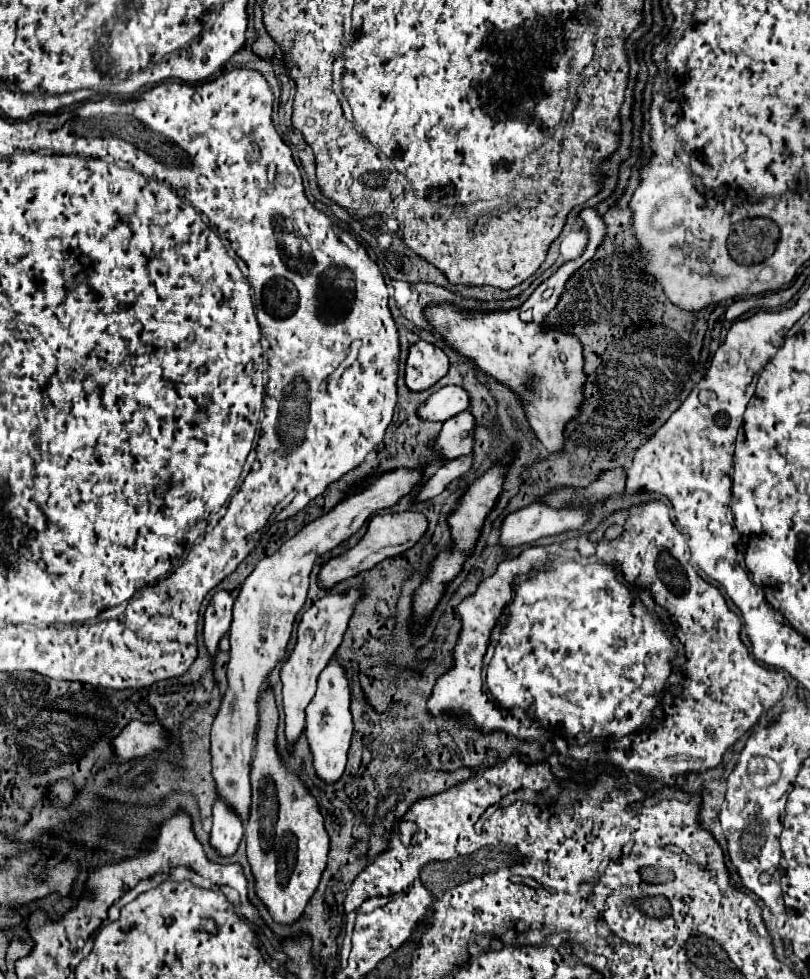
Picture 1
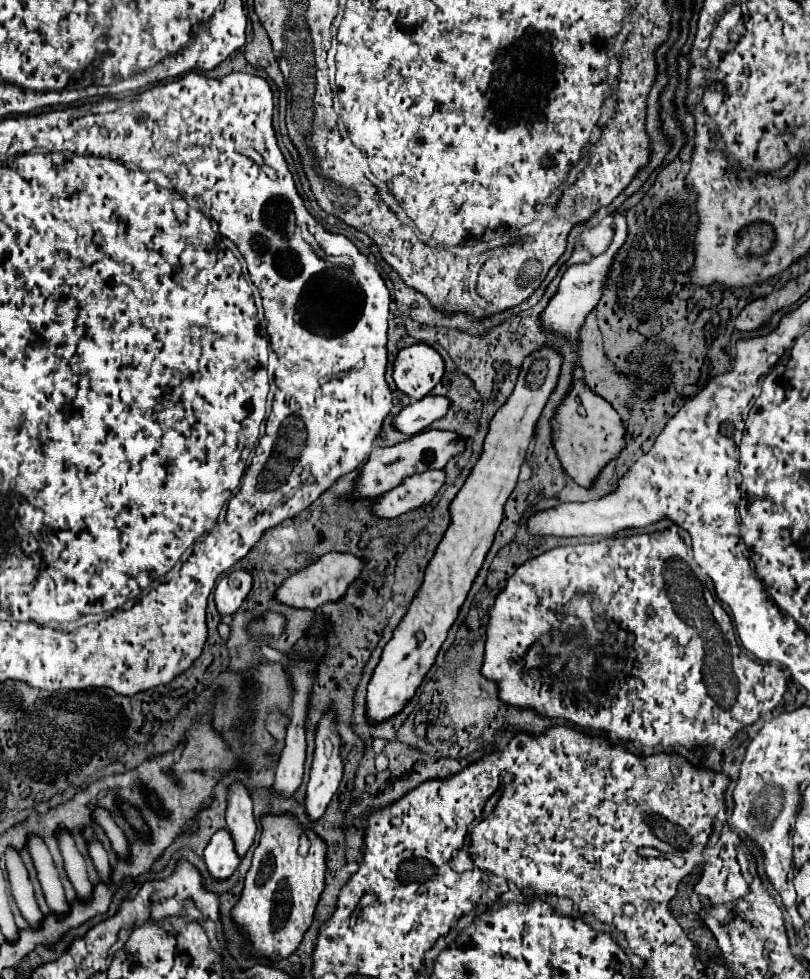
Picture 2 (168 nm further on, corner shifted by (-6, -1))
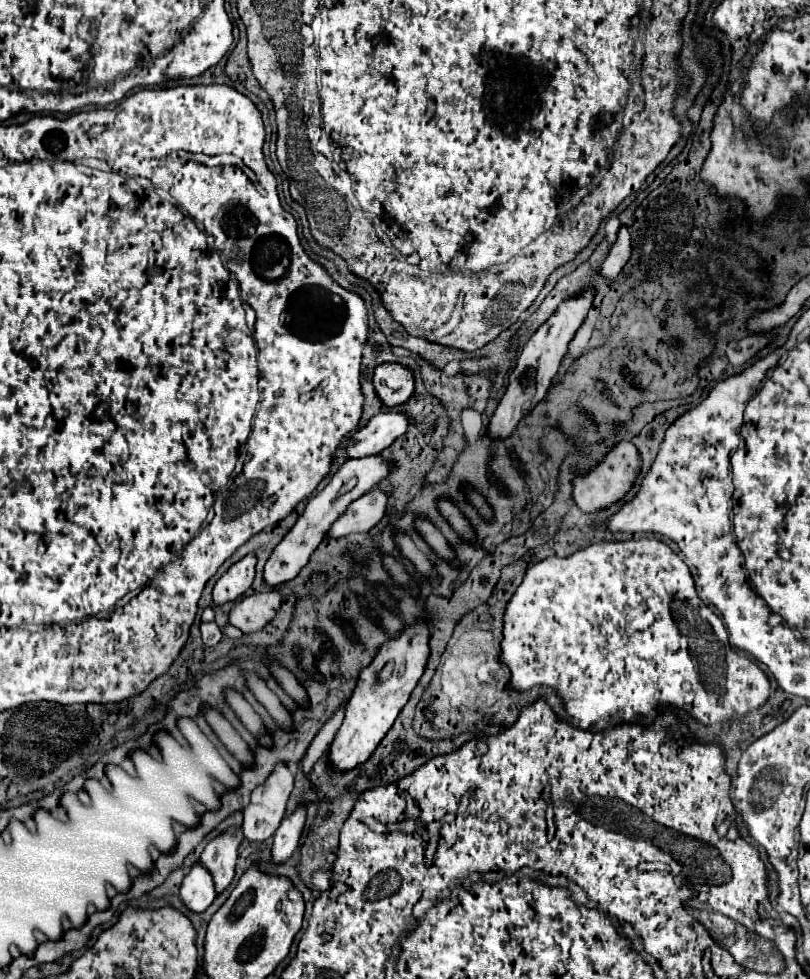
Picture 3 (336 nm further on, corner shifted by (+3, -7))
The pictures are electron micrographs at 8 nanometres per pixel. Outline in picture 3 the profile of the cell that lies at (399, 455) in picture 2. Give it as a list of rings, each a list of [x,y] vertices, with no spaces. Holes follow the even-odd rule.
[[[367,456],[367,458],[359,458],[359,460],[347,460],[331,478],[331,482],[309,500],[305,512],[299,516],[299,520],[295,522],[295,526],[287,532],[287,536],[275,546],[275,550],[271,552],[265,570],[263,570],[263,580],[269,586],[277,586],[283,584],[287,580],[293,580],[301,568],[309,562],[311,554],[315,552],[315,548],[321,544],[321,540],[325,538],[327,528],[331,526],[331,522],[335,518],[339,518],[339,512],[343,512],[343,508],[347,508],[347,504],[351,504],[353,500],[357,500],[359,496],[367,494],[371,488],[377,486],[377,480],[381,480],[387,474],[387,468],[391,468],[391,464],[383,464],[383,460],[379,460],[379,456]]]

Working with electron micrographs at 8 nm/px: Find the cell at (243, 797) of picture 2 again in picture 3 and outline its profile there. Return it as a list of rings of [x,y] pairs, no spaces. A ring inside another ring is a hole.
[[[241,828],[229,830],[217,836],[215,840],[211,840],[201,854],[201,864],[209,870],[217,894],[221,894],[233,880],[235,862],[239,856],[237,850],[241,846],[241,840],[243,840]]]

